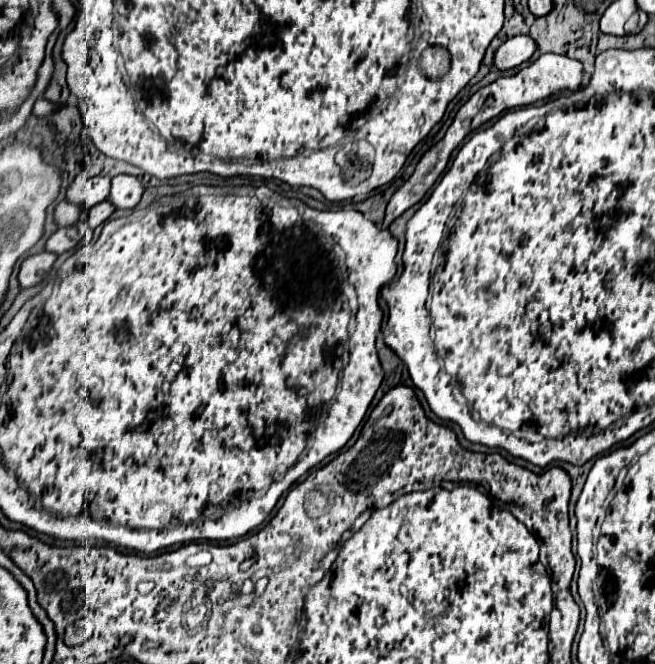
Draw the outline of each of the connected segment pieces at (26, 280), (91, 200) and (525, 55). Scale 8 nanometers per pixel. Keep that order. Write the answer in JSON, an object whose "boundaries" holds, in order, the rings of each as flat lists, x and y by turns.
{"boundaries":[[[40,252,40,254,32,254,32,256,24,258,20,272,18,272,20,286,28,288,28,286,42,282,46,278,46,274,50,272,54,260,56,260,56,254,52,254,52,252]],[[78,174,66,190,66,200,72,204,80,204,80,206,84,204,86,208,90,208,96,202,106,200,108,192,110,192,110,178,94,176,82,184,82,174]],[[528,34,526,36,512,36,496,50,494,64,500,70,508,70,508,68,520,66,522,62,530,60,534,50,536,50,536,42]]]}

